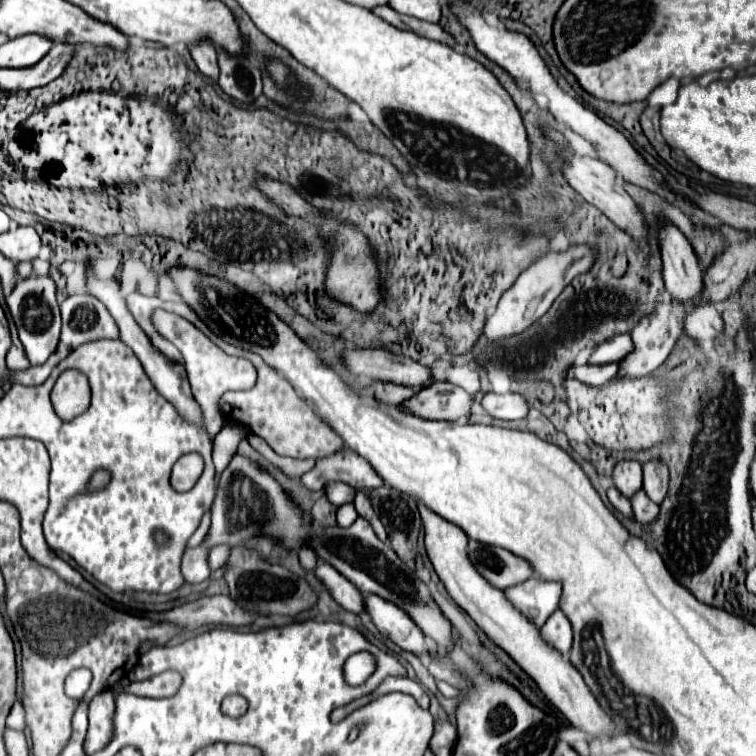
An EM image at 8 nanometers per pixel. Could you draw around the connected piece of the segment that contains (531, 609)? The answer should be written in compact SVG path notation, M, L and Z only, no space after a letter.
M532 577L516 587L506 589L504 593L522 615L526 615L536 627L542 627L544 621L558 609L562 583Z

